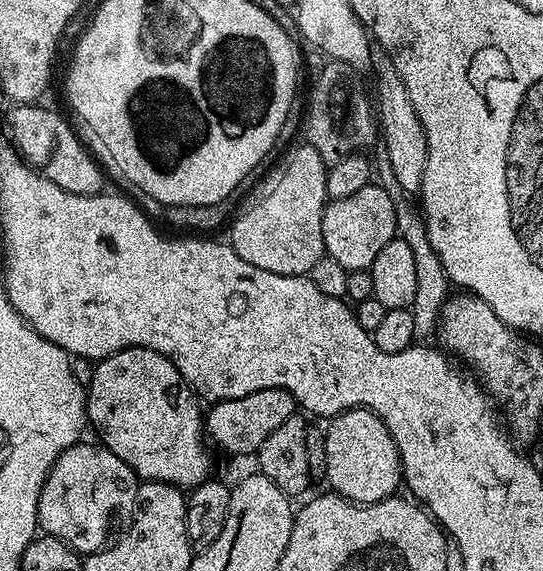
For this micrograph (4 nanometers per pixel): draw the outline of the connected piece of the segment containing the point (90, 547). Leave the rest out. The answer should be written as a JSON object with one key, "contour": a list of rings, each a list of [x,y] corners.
{"contour":[[[97,442],[85,443],[74,444],[55,461],[43,482],[37,507],[40,531],[59,538],[78,554],[99,552],[106,547],[113,511],[124,504],[136,505],[139,483],[137,475],[109,448]]]}

